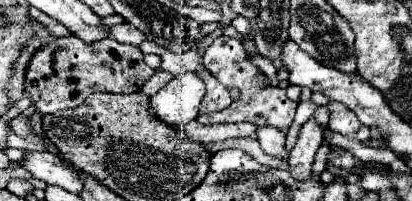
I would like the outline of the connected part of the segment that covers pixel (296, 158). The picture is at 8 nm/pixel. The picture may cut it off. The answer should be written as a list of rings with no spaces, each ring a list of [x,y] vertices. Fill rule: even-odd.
[[[310,117],[302,125],[298,141],[288,157],[288,173],[296,181],[308,181],[308,177],[312,175],[314,155],[320,145],[322,145],[322,127],[314,121],[314,117]]]

